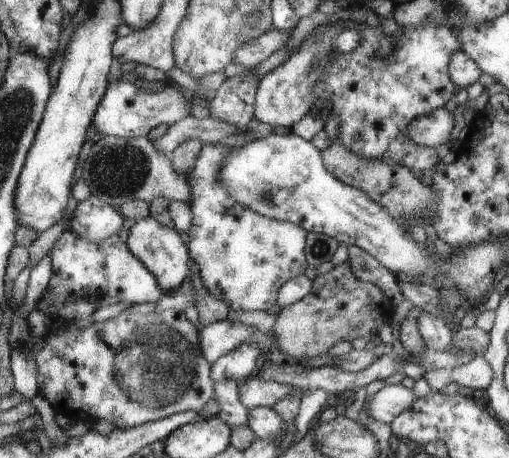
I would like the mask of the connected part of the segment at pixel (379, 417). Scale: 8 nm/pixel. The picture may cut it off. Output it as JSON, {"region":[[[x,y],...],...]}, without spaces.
{"region":[[[403,384],[386,385],[366,401],[371,421],[391,424],[402,411],[406,411],[418,397]]]}

